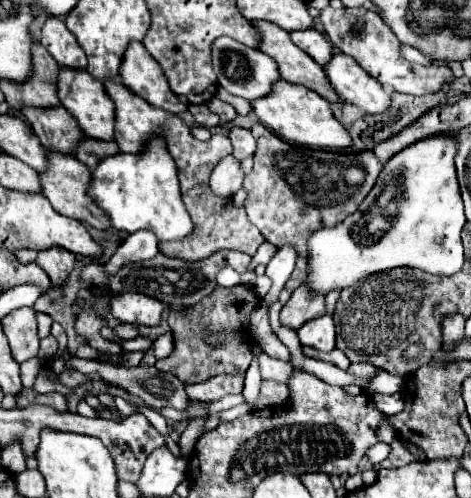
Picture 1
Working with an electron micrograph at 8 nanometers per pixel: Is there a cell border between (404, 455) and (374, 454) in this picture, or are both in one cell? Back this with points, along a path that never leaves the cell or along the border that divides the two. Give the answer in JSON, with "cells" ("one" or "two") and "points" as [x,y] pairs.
{"cells":"two","points":[[374,464],[381,463],[382,461],[384,461],[384,459],[386,459],[386,457],[388,457],[388,455],[390,454],[390,444]]}

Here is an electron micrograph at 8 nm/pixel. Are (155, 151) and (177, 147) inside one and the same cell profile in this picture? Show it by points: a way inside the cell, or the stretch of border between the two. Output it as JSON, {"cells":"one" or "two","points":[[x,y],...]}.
{"cells":"two","points":[[121,152],[142,154],[145,152],[145,144],[151,138],[156,136],[162,138],[163,144],[166,144],[168,153],[176,164],[184,202]]}

